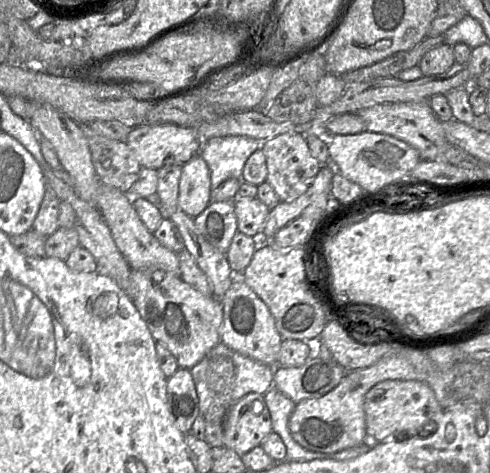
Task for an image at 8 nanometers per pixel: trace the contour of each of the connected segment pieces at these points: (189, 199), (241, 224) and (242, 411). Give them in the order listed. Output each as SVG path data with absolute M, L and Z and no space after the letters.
M198 154L182 166L179 180L178 207L192 218L200 215L210 204L210 172Z
M236 198L234 210L237 218L237 229L239 232L258 238L258 235L266 222L270 210L256 198Z
M249 393L235 402L229 409L224 422L224 447L235 451L240 457L251 449L261 446L272 432L272 420L264 395Z

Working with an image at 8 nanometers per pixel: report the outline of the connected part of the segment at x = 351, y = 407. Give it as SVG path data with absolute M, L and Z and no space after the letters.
M384 356L370 367L347 372L342 381L327 394L296 404L289 418L289 431L293 439L309 451L326 454L366 442L365 395L385 380L420 380L420 374L410 361L400 356Z

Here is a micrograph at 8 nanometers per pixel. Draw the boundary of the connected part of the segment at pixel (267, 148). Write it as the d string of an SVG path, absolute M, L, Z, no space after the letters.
M299 133L280 134L261 143L266 159L267 178L281 202L292 202L309 188L321 169L321 164L311 155L306 135Z

